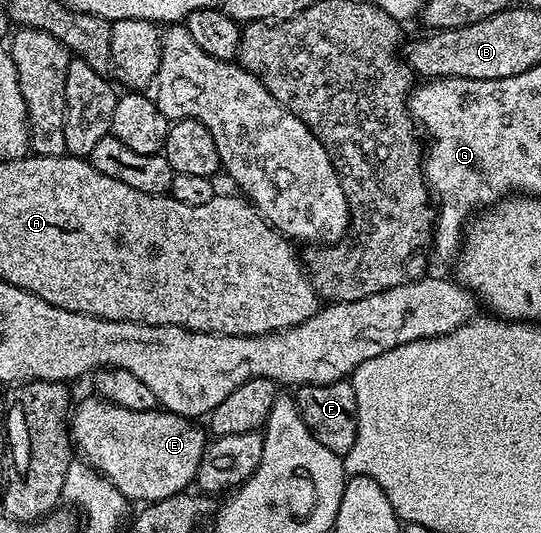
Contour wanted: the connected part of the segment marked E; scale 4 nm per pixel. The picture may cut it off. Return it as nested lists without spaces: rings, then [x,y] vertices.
[[[100,396],[85,398],[74,405],[71,410],[71,437],[83,453],[84,461],[92,464],[100,473],[123,492],[130,503],[148,504],[170,498],[188,491],[194,485],[201,457],[205,455],[207,445],[206,431],[200,430],[198,423],[192,418],[184,418],[171,414],[164,408],[135,412],[123,408],[119,404],[107,401]]]

